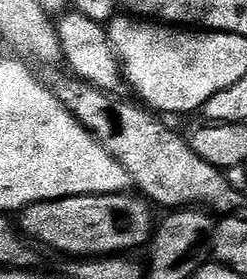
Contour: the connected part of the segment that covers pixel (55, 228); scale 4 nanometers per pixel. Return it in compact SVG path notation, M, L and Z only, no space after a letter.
M130 193L82 194L52 202L38 202L22 211L22 233L32 243L40 242L59 254L68 254L71 260L119 256L138 246L146 247L153 237L152 207L142 197L131 197Z

